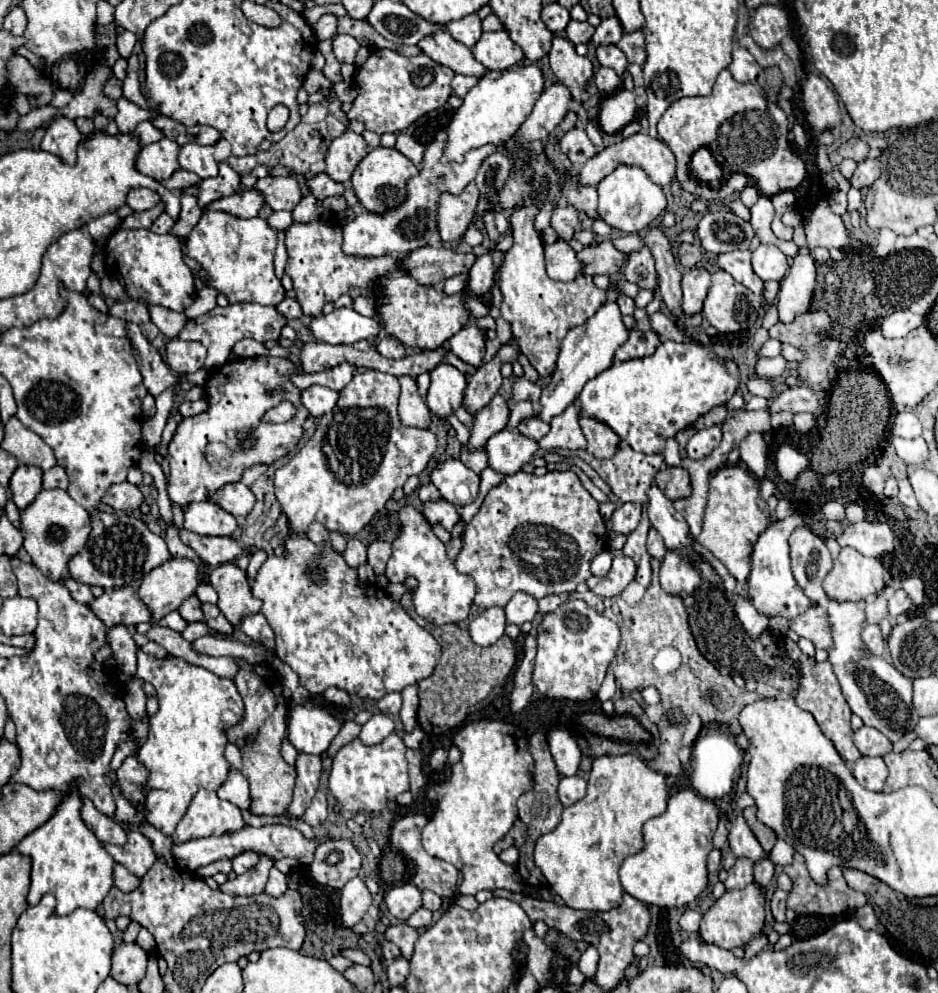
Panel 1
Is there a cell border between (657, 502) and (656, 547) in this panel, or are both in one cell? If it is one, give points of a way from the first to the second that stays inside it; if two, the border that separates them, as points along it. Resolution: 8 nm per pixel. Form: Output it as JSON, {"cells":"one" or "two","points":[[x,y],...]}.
{"cells":"two","points":[[651,527],[654,527],[656,530],[658,530],[658,532],[660,532],[661,537],[664,539],[664,544],[666,545],[667,551]]}

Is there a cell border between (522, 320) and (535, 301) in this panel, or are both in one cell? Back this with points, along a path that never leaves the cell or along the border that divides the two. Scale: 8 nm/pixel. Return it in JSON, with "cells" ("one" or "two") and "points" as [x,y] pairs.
{"cells":"one","points":[[527,311]]}

